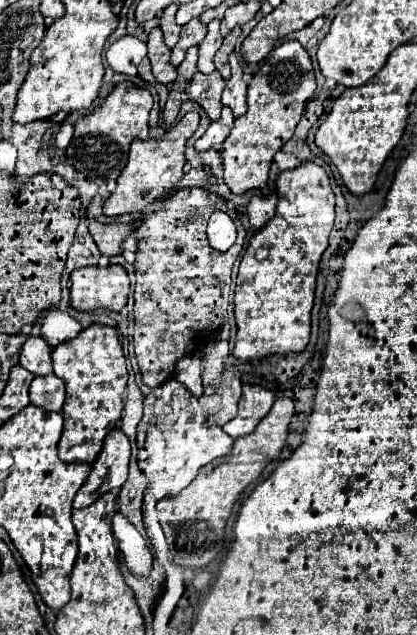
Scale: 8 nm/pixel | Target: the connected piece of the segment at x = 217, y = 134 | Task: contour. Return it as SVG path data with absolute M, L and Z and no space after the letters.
M224 106L220 120L212 122L208 126L208 130L204 132L204 136L196 140L196 144L194 144L196 150L210 150L210 148L216 148L218 150L222 146L222 142L226 140L226 136L230 134L232 126L234 126L234 114L232 114L232 110L228 110Z

